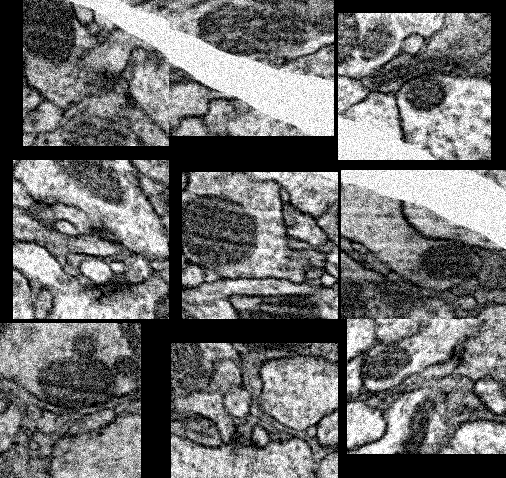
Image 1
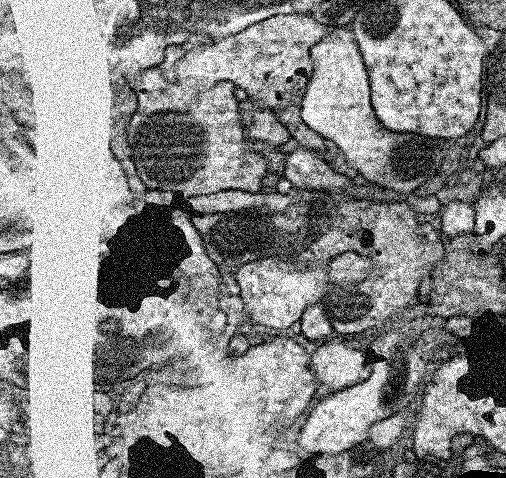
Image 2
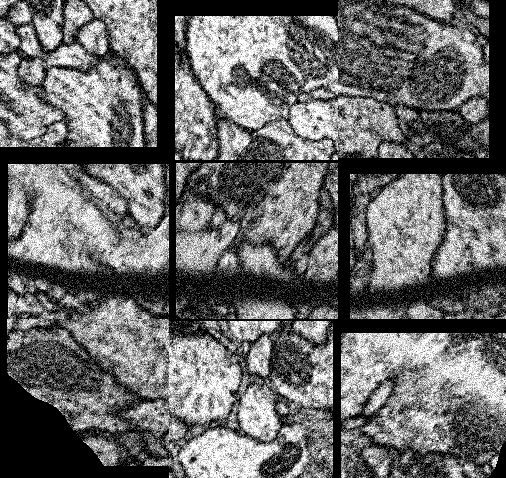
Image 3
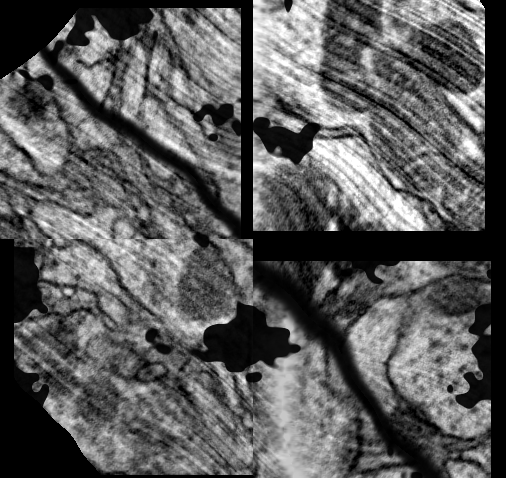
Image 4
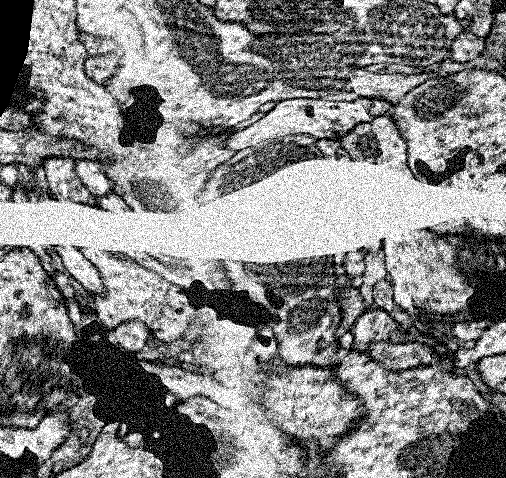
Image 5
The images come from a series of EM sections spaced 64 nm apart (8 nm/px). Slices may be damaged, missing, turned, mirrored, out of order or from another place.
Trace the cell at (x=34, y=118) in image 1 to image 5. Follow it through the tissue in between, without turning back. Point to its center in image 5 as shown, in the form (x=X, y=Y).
(x=94, y=176)

